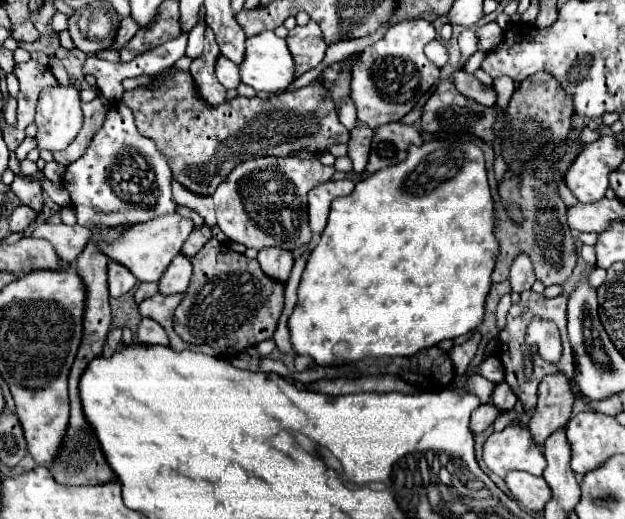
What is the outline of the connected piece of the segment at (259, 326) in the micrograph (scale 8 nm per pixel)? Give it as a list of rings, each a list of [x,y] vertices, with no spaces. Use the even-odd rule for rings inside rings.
[[[211,238],[191,258],[193,278],[187,296],[175,310],[175,332],[193,346],[211,346],[219,356],[241,354],[257,342],[273,338],[279,314],[283,312],[285,284],[263,274],[257,260],[233,252],[229,244]]]

